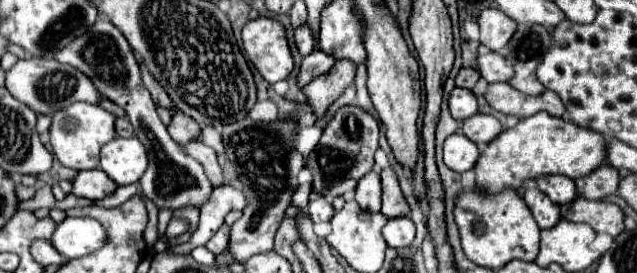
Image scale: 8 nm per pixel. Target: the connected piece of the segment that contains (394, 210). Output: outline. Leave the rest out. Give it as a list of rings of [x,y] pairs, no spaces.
[[[388,166],[380,172],[382,178],[382,214],[388,218],[396,218],[396,216],[406,216],[410,212],[406,198],[400,190],[398,178],[394,174],[394,170]]]

